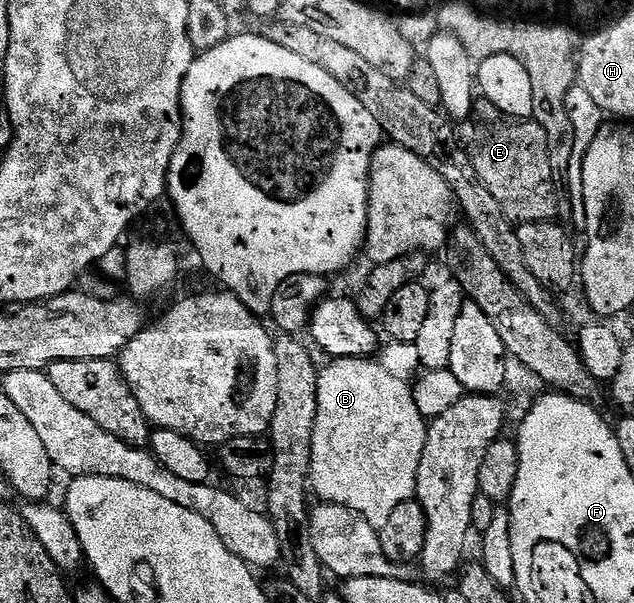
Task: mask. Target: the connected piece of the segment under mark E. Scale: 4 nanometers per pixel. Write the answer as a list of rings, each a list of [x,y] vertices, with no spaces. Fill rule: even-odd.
[[[486,100],[476,101],[474,113],[477,115],[475,139],[469,145],[469,153],[481,184],[501,204],[505,216],[514,224],[552,221],[559,213],[559,199],[555,195],[555,173],[549,160],[545,128],[534,120],[502,114]]]

